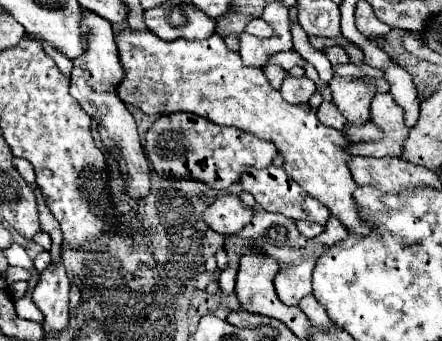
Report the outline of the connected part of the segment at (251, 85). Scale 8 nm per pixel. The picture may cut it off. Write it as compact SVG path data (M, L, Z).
M122 31L118 37L118 53L120 63L124 69L124 77L120 83L120 99L124 103L134 105L136 109L142 109L148 115L154 113L176 113L176 111L188 111L200 117L206 117L218 125L234 125L244 131L256 133L260 139L272 141L278 147L278 153L284 157L284 163L288 165L288 173L300 181L302 189L316 197L320 203L324 203L332 215L336 215L346 229L356 229L356 233L364 233L368 225L360 225L356 221L356 205L352 205L352 193L356 189L356 183L352 181L352 175L346 167L348 153L344 151L348 141L340 137L340 131L326 127L318 121L316 109L312 109L308 103L292 105L284 101L280 91L276 91L270 81L266 79L264 71L260 67L248 67L242 63L240 55L236 51L230 51L220 35L210 35L202 41L162 41L150 31Z

